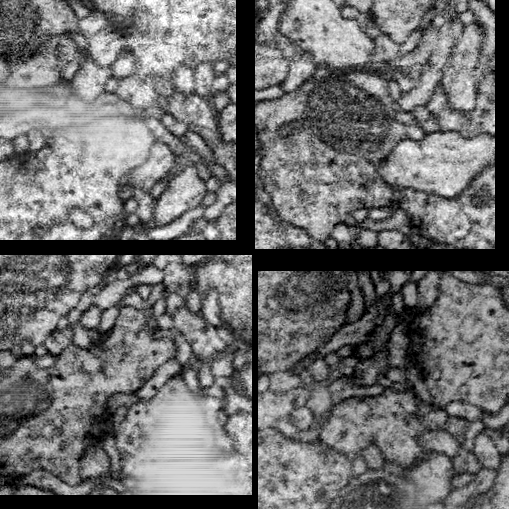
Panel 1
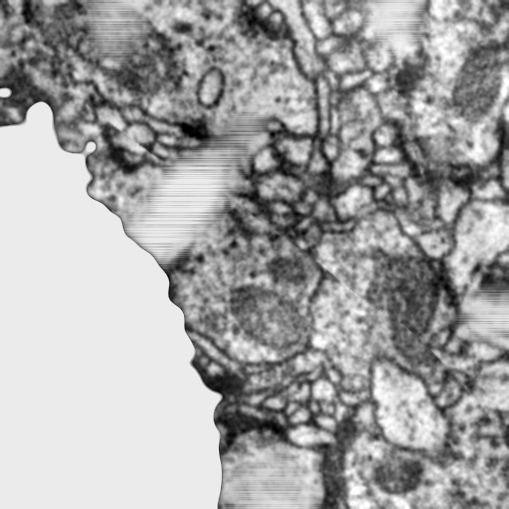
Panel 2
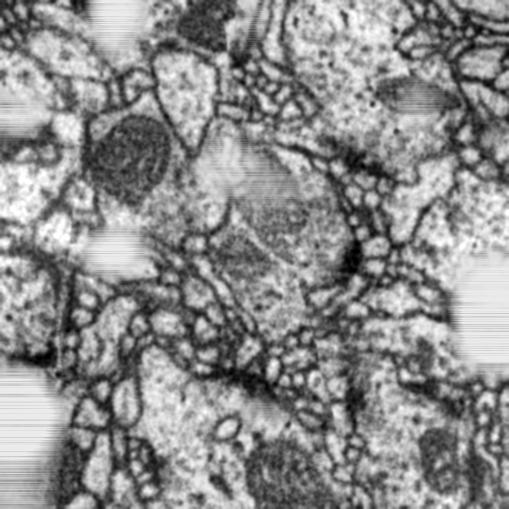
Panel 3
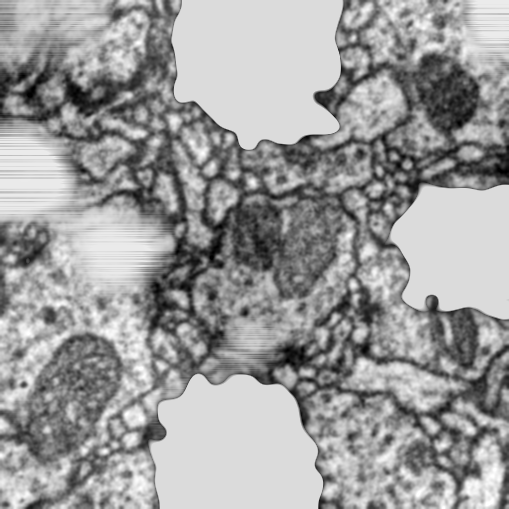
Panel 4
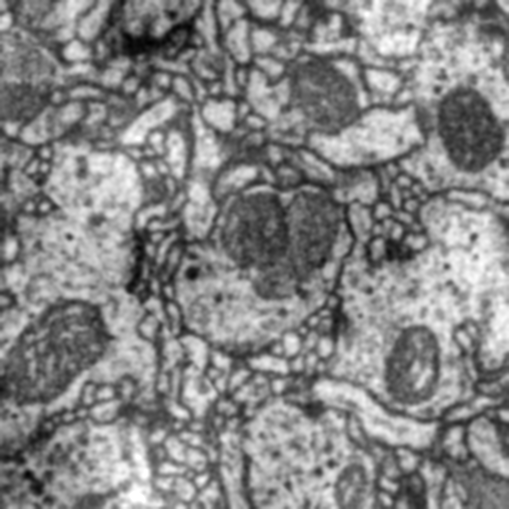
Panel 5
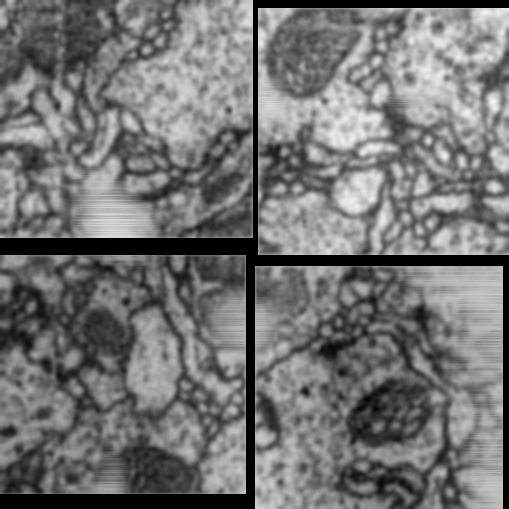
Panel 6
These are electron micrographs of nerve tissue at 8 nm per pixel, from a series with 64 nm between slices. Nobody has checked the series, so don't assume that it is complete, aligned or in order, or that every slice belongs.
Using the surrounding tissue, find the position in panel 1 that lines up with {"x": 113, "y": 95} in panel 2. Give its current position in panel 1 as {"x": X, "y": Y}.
{"x": 67, "y": 312}

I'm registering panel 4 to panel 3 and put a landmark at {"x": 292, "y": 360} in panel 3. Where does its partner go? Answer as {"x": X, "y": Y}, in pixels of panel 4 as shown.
{"x": 190, "y": 327}

